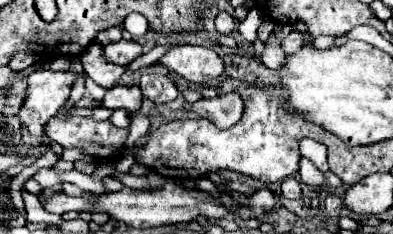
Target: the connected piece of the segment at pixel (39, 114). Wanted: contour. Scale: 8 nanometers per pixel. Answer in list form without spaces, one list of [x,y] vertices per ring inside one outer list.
[[[40,69],[28,75],[28,97],[18,113],[22,125],[36,137],[44,137],[46,123],[68,101],[74,81],[80,77],[76,71],[50,71]]]

